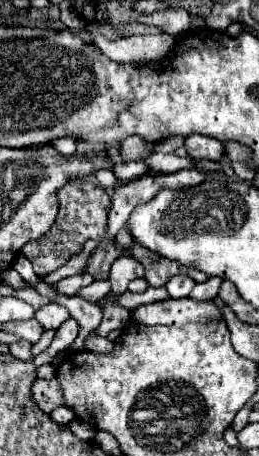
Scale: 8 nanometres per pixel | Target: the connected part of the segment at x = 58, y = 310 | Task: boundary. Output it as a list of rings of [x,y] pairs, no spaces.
[[[45,304],[35,312],[35,318],[43,324],[43,328],[57,328],[59,324],[63,324],[69,318],[69,312],[59,306],[59,304]]]

